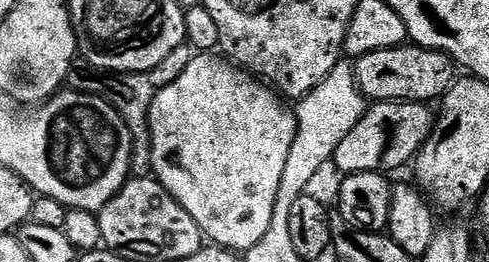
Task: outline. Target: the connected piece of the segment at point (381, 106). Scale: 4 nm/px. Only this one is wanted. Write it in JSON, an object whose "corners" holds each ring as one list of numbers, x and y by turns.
{"corners":[[374,102,366,110,365,115,339,141,339,149,332,157,341,173,358,175,364,171,380,171,390,173,401,166,412,164,416,160,418,151,433,132,434,112,423,103,382,103]]}

